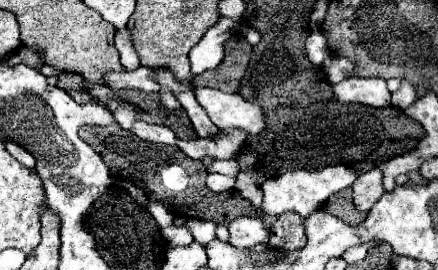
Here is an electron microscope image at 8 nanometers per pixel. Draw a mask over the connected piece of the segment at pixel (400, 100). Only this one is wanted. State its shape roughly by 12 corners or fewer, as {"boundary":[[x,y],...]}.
{"boundary":[[404,78],[392,92],[392,106],[408,108],[418,98],[416,84]]}

